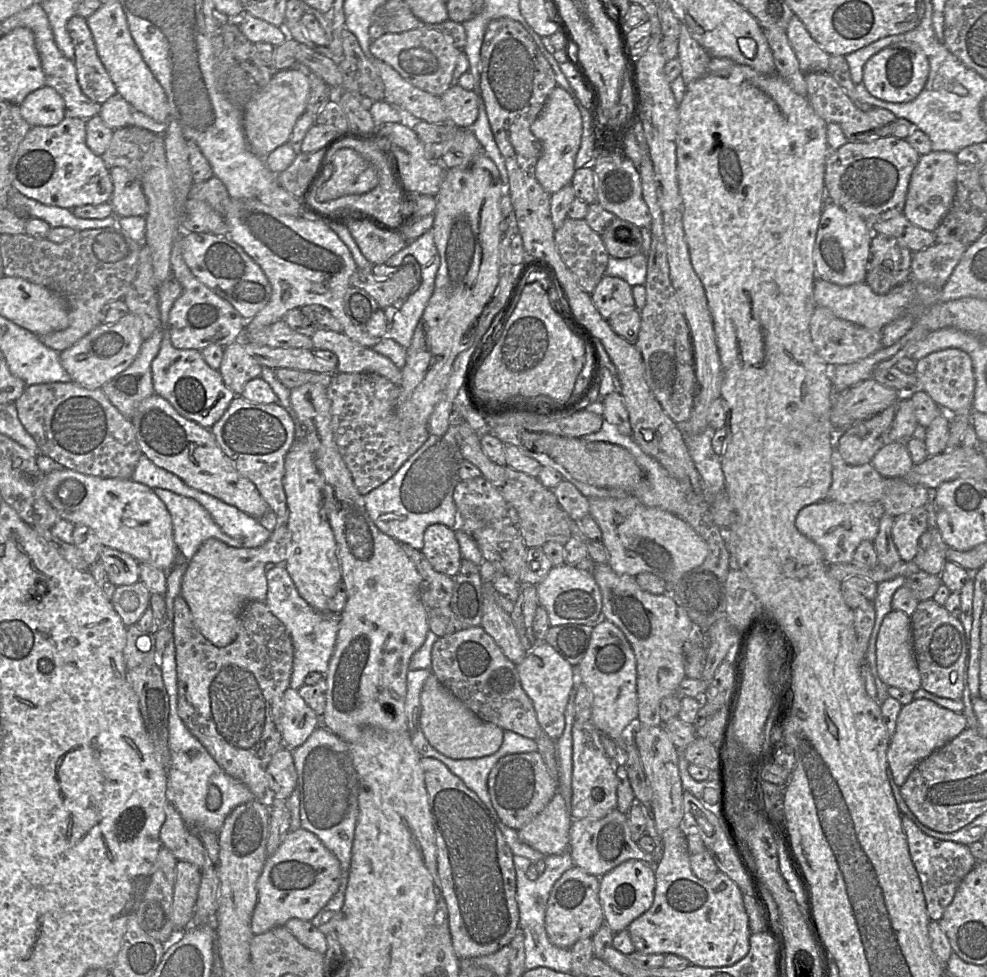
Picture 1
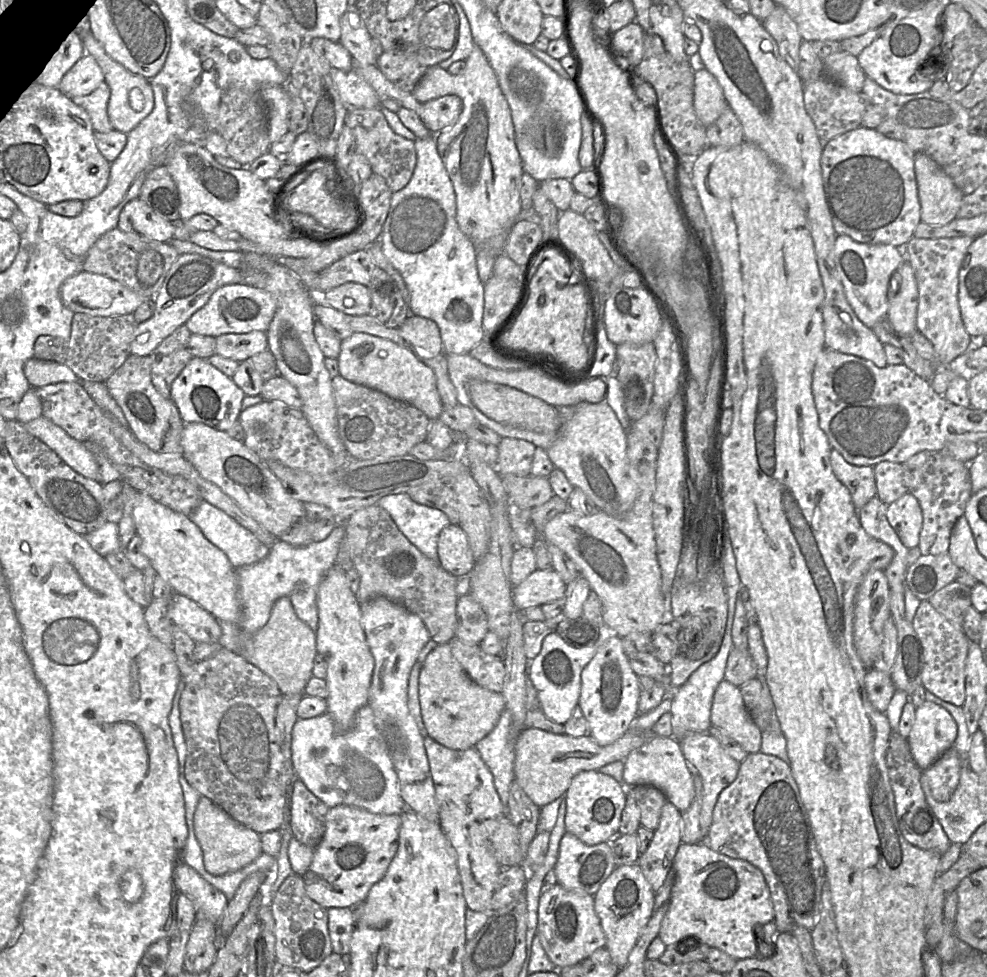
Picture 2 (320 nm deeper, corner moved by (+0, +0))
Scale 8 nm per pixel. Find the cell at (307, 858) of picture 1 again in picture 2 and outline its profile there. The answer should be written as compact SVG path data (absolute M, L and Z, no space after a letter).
M340 805L329 810L322 841L314 849L312 863L302 876L307 895L322 907L355 907L362 903L374 884L386 874L399 846L400 814L378 815L366 810Z

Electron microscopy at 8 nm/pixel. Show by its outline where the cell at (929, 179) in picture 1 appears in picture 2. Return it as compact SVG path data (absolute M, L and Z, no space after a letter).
M915 154L914 169L921 221L933 226L950 223L957 217L964 194L943 169L926 154Z

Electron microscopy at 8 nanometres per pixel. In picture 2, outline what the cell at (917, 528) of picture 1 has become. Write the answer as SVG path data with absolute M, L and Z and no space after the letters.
M906 493L889 504L886 518L907 549L918 546L923 517L920 505L913 495Z

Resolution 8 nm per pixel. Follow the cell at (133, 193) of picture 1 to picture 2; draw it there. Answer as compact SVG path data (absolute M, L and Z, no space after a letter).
M139 197L123 207L117 227L125 233L155 242L170 242L175 233L175 225L155 213Z

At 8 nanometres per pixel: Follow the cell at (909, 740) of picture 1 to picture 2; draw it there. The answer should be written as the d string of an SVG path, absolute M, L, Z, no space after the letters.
M926 700L915 710L907 741L915 763L924 771L953 747L956 736L957 724L952 715L942 706Z

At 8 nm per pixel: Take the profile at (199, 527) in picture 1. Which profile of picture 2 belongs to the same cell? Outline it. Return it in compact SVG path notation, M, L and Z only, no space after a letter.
M202 501L189 519L207 540L227 555L235 569L259 561L257 550L264 544L224 511Z

